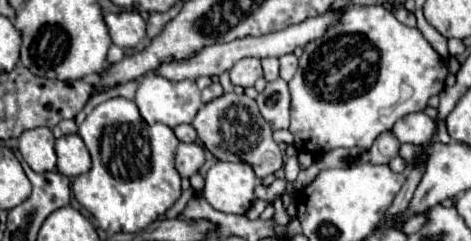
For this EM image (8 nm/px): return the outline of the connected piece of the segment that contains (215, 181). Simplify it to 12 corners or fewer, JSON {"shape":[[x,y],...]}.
{"shape":[[217,161],[203,195],[217,211],[245,215],[259,179],[243,161]]}

